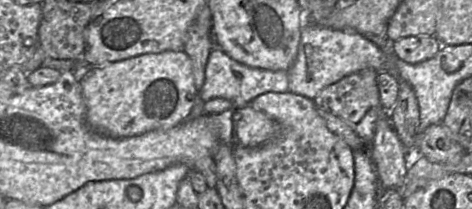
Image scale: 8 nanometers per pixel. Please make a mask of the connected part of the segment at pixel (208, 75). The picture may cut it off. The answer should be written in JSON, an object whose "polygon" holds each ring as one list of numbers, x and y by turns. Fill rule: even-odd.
{"polygon":[[214,47,206,64,203,86,199,91,197,90,197,102,194,104,188,119,202,115,204,113,203,104,213,98,227,99,234,104,234,107,242,107,250,105,252,100,261,94,286,91,288,91,287,71,271,71,249,67,232,59,220,48]]}

